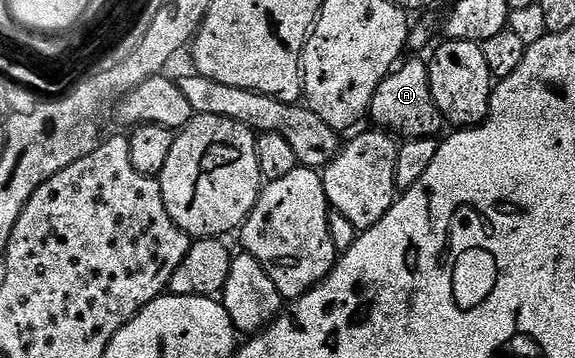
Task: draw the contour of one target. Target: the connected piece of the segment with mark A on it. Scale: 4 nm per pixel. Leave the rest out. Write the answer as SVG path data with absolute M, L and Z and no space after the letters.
M420 57L408 58L405 58L384 78L382 85L378 85L372 98L370 119L376 122L373 124L377 128L383 129L404 141L436 139L439 136L439 131L445 130L446 124L432 96L428 63L425 60L420 60Z

